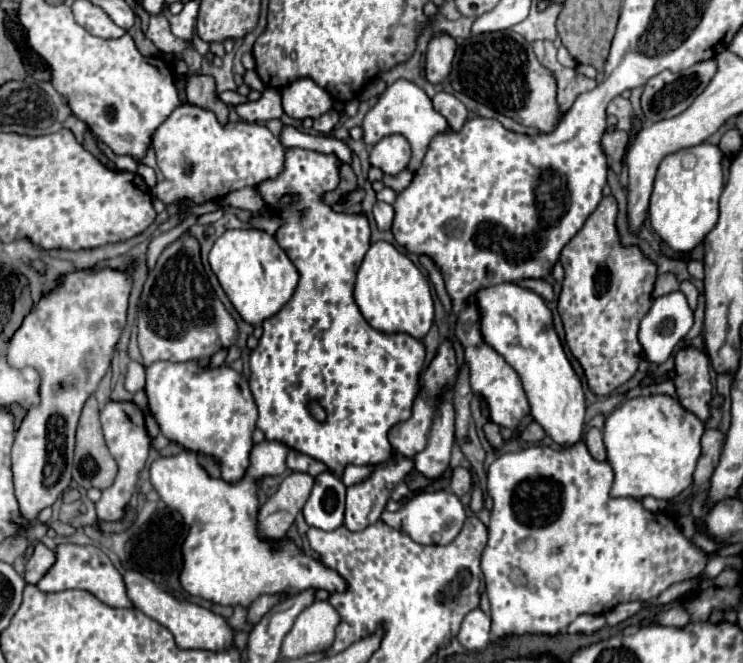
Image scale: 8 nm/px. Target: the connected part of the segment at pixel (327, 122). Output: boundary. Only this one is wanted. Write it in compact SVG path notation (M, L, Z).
M330 110L326 114L320 116L318 119L314 120L313 129L322 134L330 134L330 132L336 127L340 119L340 112L336 110Z

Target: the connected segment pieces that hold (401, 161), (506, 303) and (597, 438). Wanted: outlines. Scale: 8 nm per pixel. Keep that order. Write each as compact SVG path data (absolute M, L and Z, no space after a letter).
M400 134L384 136L378 144L370 148L368 160L372 166L380 168L384 174L398 174L410 162L410 144Z
M496 284L490 288L484 288L478 292L478 306L480 306L480 328L484 340L504 356L504 360L516 370L516 374L522 380L524 392L528 396L530 408L532 408L532 418L544 428L544 432L558 442L560 446L572 446L574 442L580 440L582 436L582 426L584 426L584 412L586 412L586 402L584 402L584 390L582 382L576 376L570 360L564 354L562 342L554 330L554 318L546 302L532 290L522 288L518 284Z
M590 428L586 432L586 446L588 446L594 460L600 460L600 462L606 460L606 448L602 442L602 432L598 428Z

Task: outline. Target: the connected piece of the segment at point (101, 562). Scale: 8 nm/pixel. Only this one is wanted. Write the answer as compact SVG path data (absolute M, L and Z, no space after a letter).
M62 544L56 550L56 562L54 566L42 576L38 582L38 588L42 592L62 592L62 590L86 590L94 594L98 600L112 608L130 608L132 602L126 596L122 574L112 566L108 556L98 546L76 546L76 544Z

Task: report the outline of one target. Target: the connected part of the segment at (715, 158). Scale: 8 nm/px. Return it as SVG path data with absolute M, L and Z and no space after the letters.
M698 144L680 152L674 152L662 160L654 180L650 196L650 224L652 230L674 250L690 252L718 222L718 200L724 188L722 176L722 152L712 144Z

